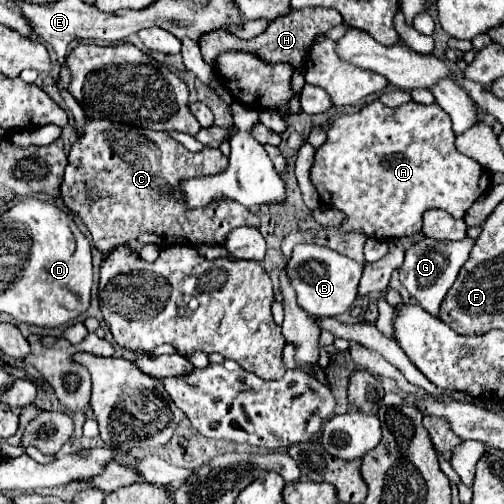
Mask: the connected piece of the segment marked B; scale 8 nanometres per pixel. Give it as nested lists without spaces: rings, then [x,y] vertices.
[[[298,244],[292,250],[292,256],[286,264],[286,274],[290,278],[292,288],[296,290],[298,304],[310,316],[330,316],[330,318],[344,314],[354,304],[362,270],[364,264],[354,262],[344,254],[338,254],[330,248],[316,244]]]

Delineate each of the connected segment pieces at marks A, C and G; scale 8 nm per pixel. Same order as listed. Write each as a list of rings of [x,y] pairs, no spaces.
[[[374,100],[356,114],[334,118],[326,144],[316,150],[310,176],[318,188],[322,204],[348,216],[344,230],[364,232],[374,240],[396,240],[418,234],[422,214],[430,208],[442,208],[454,218],[464,218],[466,210],[490,188],[490,174],[476,160],[458,152],[454,140],[456,134],[452,130],[452,122],[448,120],[448,114],[438,108],[438,104],[422,106],[408,102],[404,106],[390,108],[380,100]]]
[[[92,120],[86,124],[86,134],[76,140],[70,150],[62,182],[62,196],[66,206],[84,220],[92,234],[94,246],[102,254],[108,254],[120,244],[130,246],[134,252],[140,252],[144,244],[156,244],[160,248],[172,244],[222,244],[224,236],[228,236],[232,228],[258,226],[260,218],[254,216],[248,208],[232,204],[232,200],[220,200],[220,204],[210,204],[200,212],[184,212],[184,204],[180,204],[180,180],[186,180],[188,176],[216,174],[226,166],[228,158],[218,148],[206,146],[200,152],[190,152],[168,132],[132,128],[126,124],[114,124],[110,120]]]
[[[464,238],[460,242],[438,242],[438,240],[420,240],[414,242],[406,252],[404,252],[404,264],[400,266],[400,282],[402,286],[410,292],[410,296],[432,316],[440,314],[440,304],[454,284],[460,268],[468,260],[468,254],[474,246],[474,240]]]

